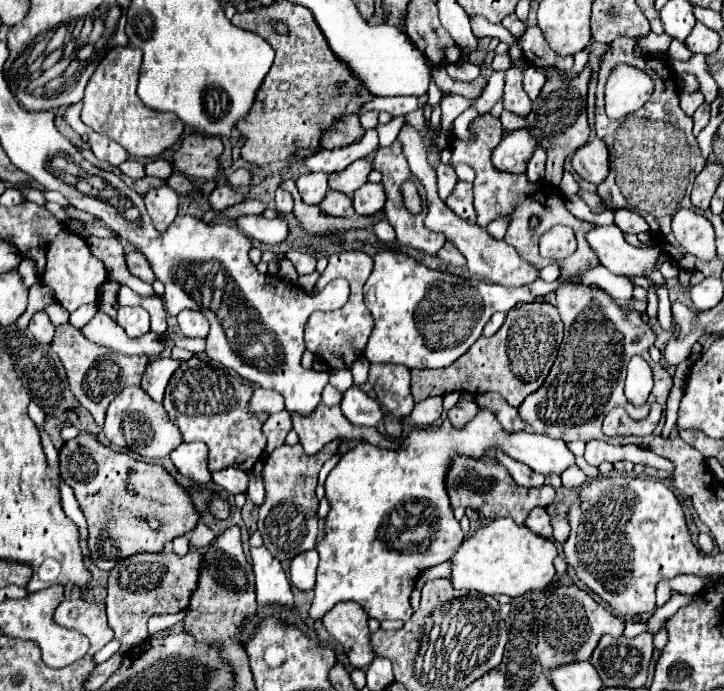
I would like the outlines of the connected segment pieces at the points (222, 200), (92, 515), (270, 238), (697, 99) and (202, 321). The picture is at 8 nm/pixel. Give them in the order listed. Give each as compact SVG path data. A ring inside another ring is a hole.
M218 186L218 188L212 190L212 194L210 194L208 198L206 198L206 196L202 196L202 198L210 204L210 208L212 208L214 212L216 212L216 210L224 210L224 208L228 208L228 206L232 206L232 204L244 200L242 194L234 192L234 190L228 188L228 186Z
M80 432L74 440L64 442L60 448L60 470L62 478L72 486L80 510L88 520L90 560L100 570L110 572L116 562L140 552L164 552L168 542L192 530L190 543L198 549L209 546L216 538L209 527L198 522L200 514L190 492L178 484L168 470L104 446L92 432ZM152 518L158 520L158 528ZM148 520L156 530L150 528Z
M240 216L234 220L242 234L264 244L278 244L286 238L288 226L282 220L266 220L264 216Z
M696 90L696 92L682 92L680 94L680 106L682 106L682 110L688 114L688 116L692 116L694 114L694 110L700 106L704 102L704 96L702 96L702 92L700 90Z
M200 310L180 312L178 324L180 324L182 334L188 338L206 338L208 336L208 320Z

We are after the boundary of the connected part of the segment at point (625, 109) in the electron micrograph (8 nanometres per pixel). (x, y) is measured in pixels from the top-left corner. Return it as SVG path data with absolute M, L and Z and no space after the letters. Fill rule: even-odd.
M616 64L604 86L606 116L612 120L638 112L654 90L654 80L630 64Z

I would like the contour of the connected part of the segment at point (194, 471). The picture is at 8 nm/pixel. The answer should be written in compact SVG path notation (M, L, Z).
M204 442L180 444L170 454L176 470L190 478L196 484L208 484L212 480L212 472L208 470L208 446Z

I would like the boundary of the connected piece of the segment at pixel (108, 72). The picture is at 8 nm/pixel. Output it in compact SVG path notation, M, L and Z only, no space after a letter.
M112 48L98 64L86 86L86 94L82 98L82 122L92 130L118 142L132 158L158 158L164 150L178 142L184 126L178 116L172 116L168 112L160 114L140 104L140 98L136 96L140 64L142 52L138 48Z

